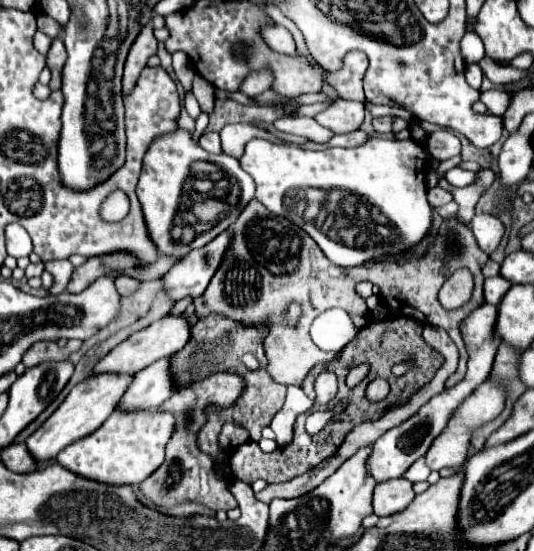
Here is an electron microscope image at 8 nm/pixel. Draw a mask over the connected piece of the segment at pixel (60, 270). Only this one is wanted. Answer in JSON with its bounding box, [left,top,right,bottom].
[44,260,74,295]

